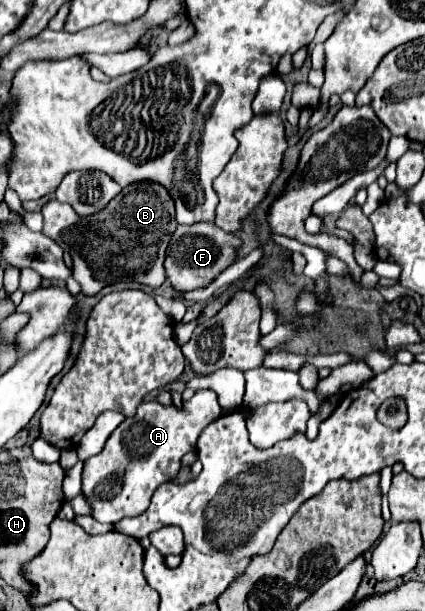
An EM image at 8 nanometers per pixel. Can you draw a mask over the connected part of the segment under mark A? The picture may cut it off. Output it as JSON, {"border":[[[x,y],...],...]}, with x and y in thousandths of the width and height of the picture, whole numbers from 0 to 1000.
{"border":[[[466,637],[456,643],[456,650],[433,660],[428,669],[405,666],[386,666],[367,655],[339,656],[329,660],[325,673],[315,682],[292,686],[254,715],[245,735],[212,748],[207,755],[198,755],[198,774],[193,774],[193,810],[202,813],[207,827],[216,830],[216,846],[235,856],[278,856],[292,846],[306,843],[329,843],[348,823],[358,807],[372,800],[372,794],[400,787],[414,781],[414,774],[424,771],[424,755],[442,738],[461,735],[461,722],[471,715],[471,709],[513,682],[522,679],[522,666],[513,663],[513,646],[494,637]]]}

